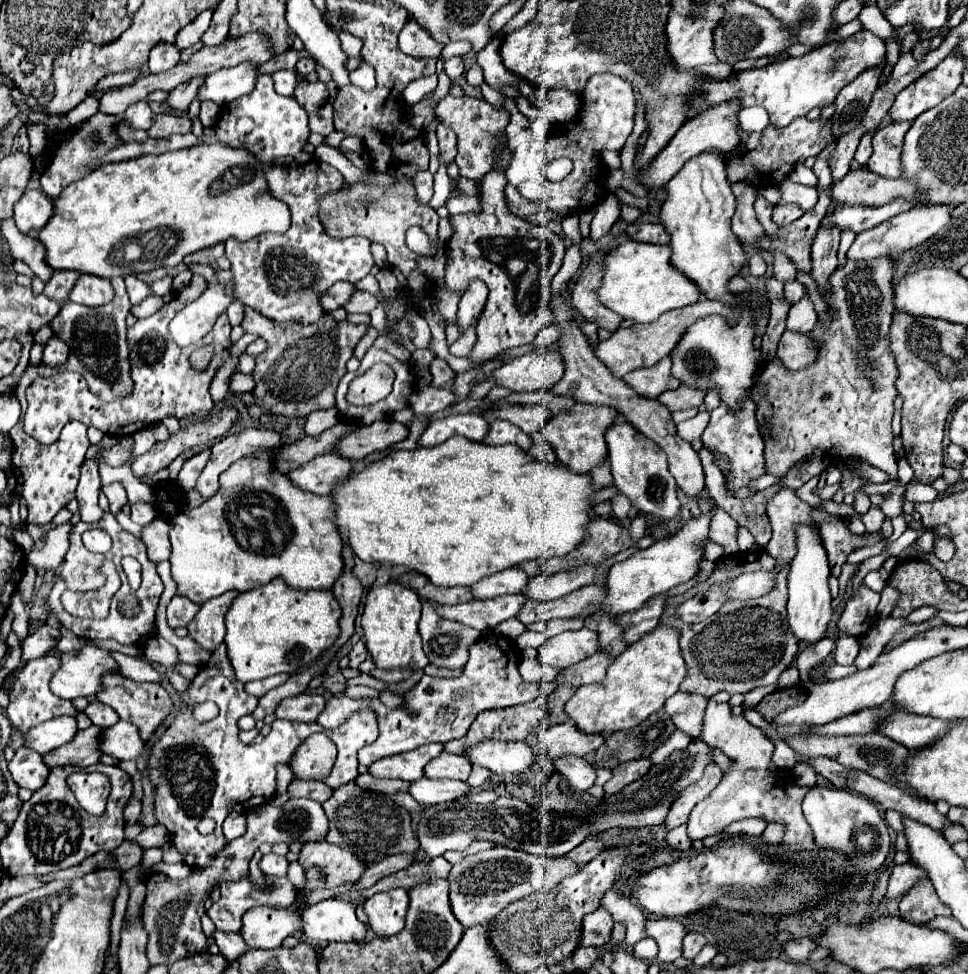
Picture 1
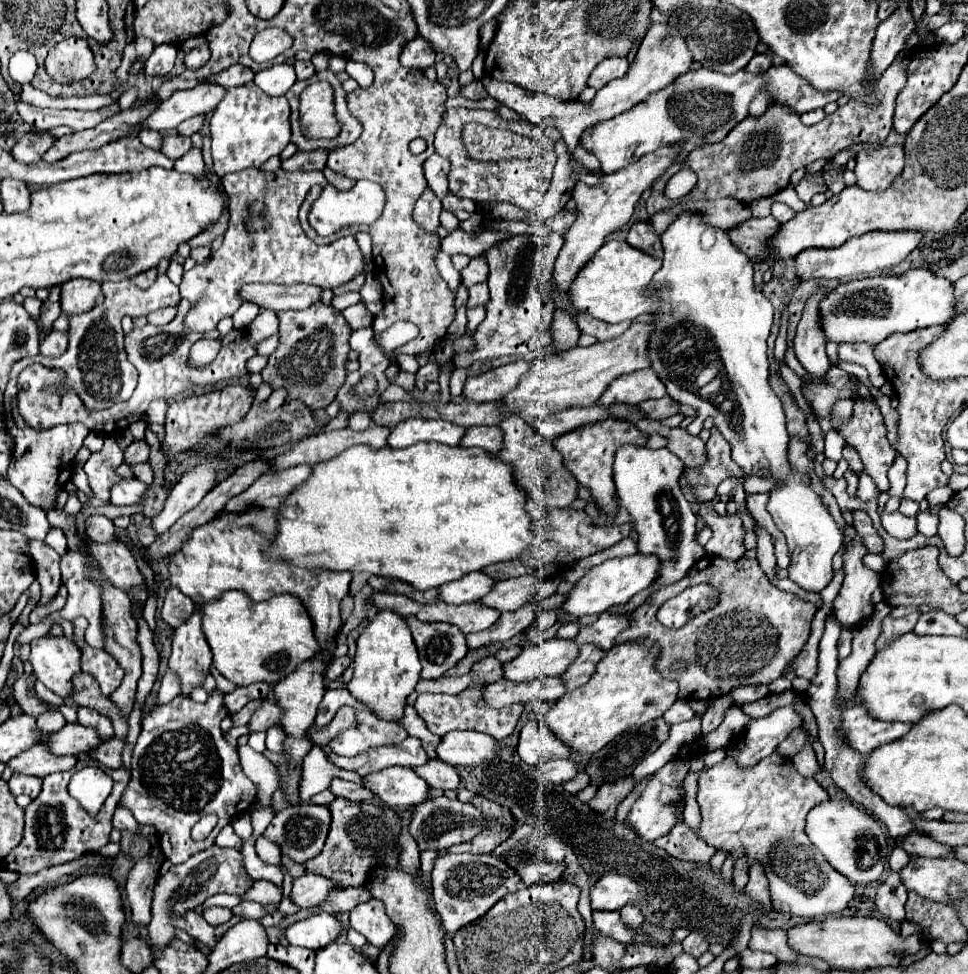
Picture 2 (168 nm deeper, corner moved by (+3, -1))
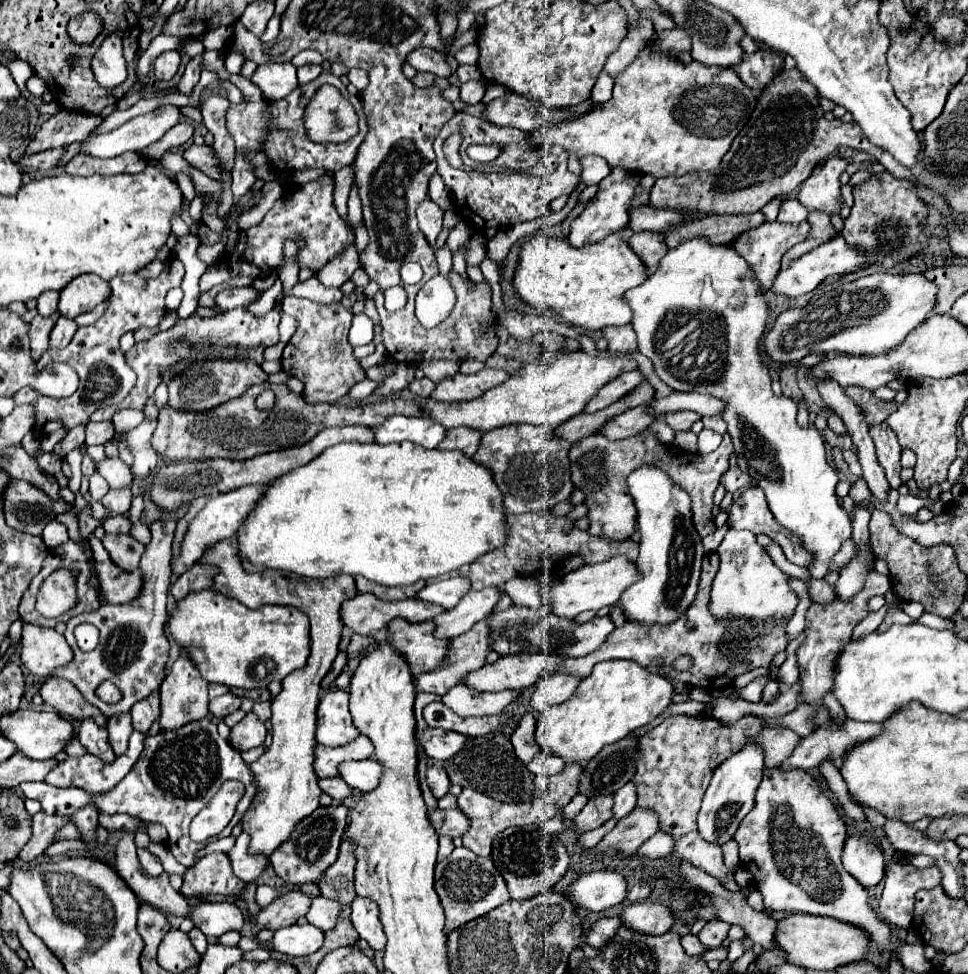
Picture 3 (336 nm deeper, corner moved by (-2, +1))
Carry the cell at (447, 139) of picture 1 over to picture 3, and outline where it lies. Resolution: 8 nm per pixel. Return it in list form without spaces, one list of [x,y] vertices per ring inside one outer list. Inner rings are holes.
[[[435,171],[435,175],[431,177],[431,183],[429,183],[429,197],[437,205],[441,205],[441,209],[451,209],[451,203],[453,203],[451,193],[447,191],[447,187],[443,183],[443,177],[437,171]]]

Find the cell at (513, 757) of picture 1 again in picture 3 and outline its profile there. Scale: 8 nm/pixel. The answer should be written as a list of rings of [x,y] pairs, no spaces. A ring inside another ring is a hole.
[[[429,727],[419,735],[419,739],[423,743],[425,755],[431,759],[439,759],[439,761],[455,757],[463,749],[463,743],[467,741],[465,735],[459,735],[455,731],[429,729]]]

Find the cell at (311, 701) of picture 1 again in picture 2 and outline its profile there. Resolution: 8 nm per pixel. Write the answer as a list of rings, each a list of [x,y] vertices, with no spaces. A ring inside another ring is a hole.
[[[266,701],[252,713],[248,721],[248,729],[250,733],[268,731],[272,725],[276,725],[276,721],[278,721],[278,707],[272,701]]]

